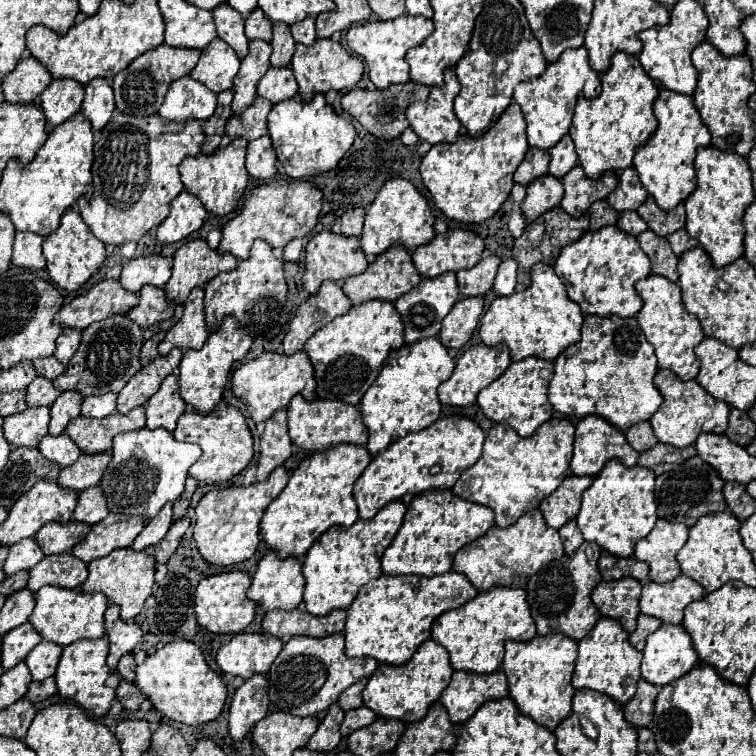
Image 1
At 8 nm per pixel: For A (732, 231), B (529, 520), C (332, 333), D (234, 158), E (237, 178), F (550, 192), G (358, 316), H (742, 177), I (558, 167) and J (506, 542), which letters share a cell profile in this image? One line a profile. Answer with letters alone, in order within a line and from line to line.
A H
B J
C G
D E
F
I

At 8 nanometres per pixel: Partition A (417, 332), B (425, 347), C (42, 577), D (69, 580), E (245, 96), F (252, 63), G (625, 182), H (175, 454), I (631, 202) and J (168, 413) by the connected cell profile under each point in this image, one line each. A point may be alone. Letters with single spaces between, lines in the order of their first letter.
A
B
C D
E F
G I
H
J

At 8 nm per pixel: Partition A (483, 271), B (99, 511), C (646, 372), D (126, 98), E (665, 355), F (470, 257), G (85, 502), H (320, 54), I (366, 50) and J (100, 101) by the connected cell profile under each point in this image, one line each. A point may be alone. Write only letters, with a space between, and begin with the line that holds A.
A
B G
C
D
E
F
H
I
J

